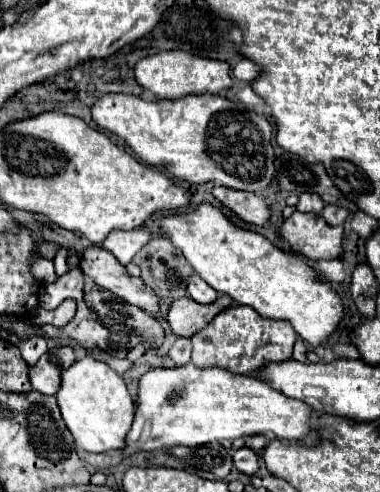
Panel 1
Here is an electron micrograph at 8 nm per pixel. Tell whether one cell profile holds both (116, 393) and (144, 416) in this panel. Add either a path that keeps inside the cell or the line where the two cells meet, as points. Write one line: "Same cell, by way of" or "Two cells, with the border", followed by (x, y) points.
Two cells, with the border (83, 453), (102, 453), (110, 450), (123, 450), (124, 446), (126, 446), (126, 438), (128, 432), (131, 430), (135, 418), (136, 401)

